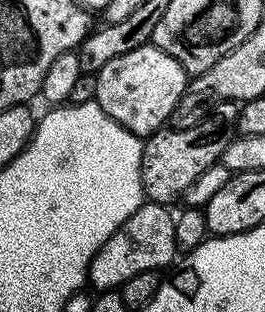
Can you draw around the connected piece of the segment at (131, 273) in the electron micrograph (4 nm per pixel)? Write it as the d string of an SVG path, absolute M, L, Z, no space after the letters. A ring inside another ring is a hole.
M152 202L142 203L141 208L135 210L135 214L131 214L131 218L127 218L127 222L123 222L123 226L119 226L119 230L115 230L115 234L111 234L111 238L107 238L107 242L103 242L103 246L99 246L89 267L88 283L94 284L97 290L117 290L128 280L135 278L135 274L143 274L143 270L152 272L165 270L165 267L172 262L173 255L178 255L179 252L175 242L174 219L174 213L166 205Z

